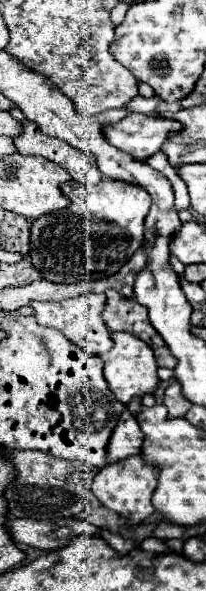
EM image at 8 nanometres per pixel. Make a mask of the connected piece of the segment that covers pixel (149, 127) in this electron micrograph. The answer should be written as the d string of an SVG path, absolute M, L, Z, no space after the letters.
M129 113L125 119L105 125L103 135L113 147L129 153L133 159L145 161L163 147L169 133L179 129L181 125L171 119Z

